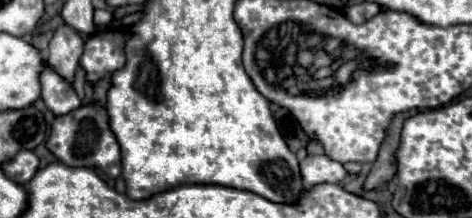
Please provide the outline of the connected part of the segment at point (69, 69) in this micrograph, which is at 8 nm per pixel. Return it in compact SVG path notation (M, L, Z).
M64 25L54 33L50 41L48 63L66 83L72 85L76 69L80 65L82 51L84 51L84 41L80 39L80 35L76 35L68 25Z

